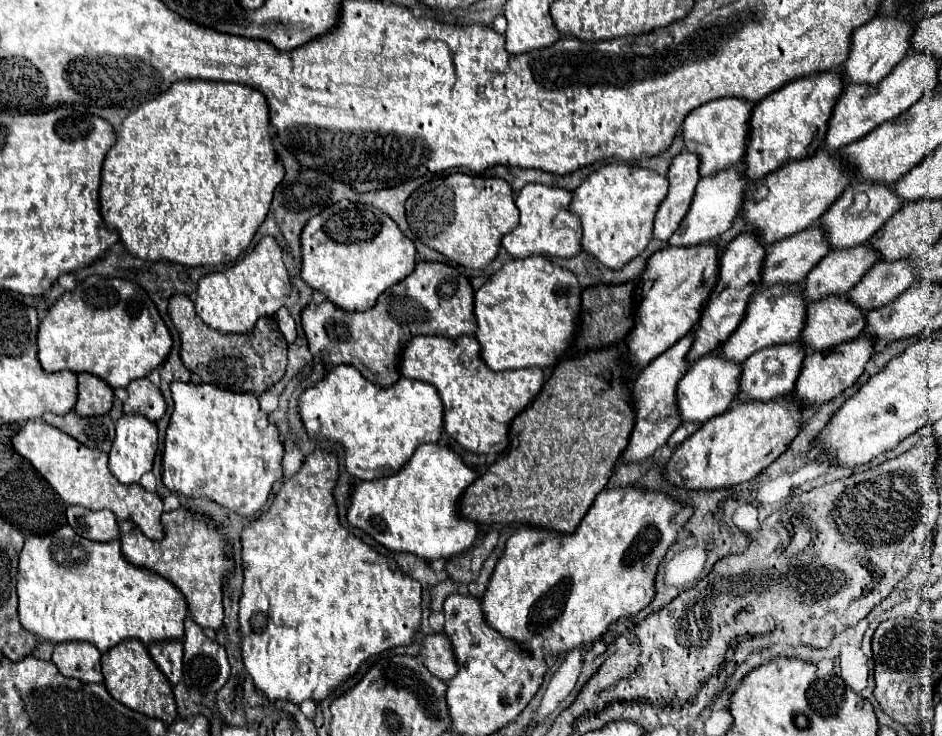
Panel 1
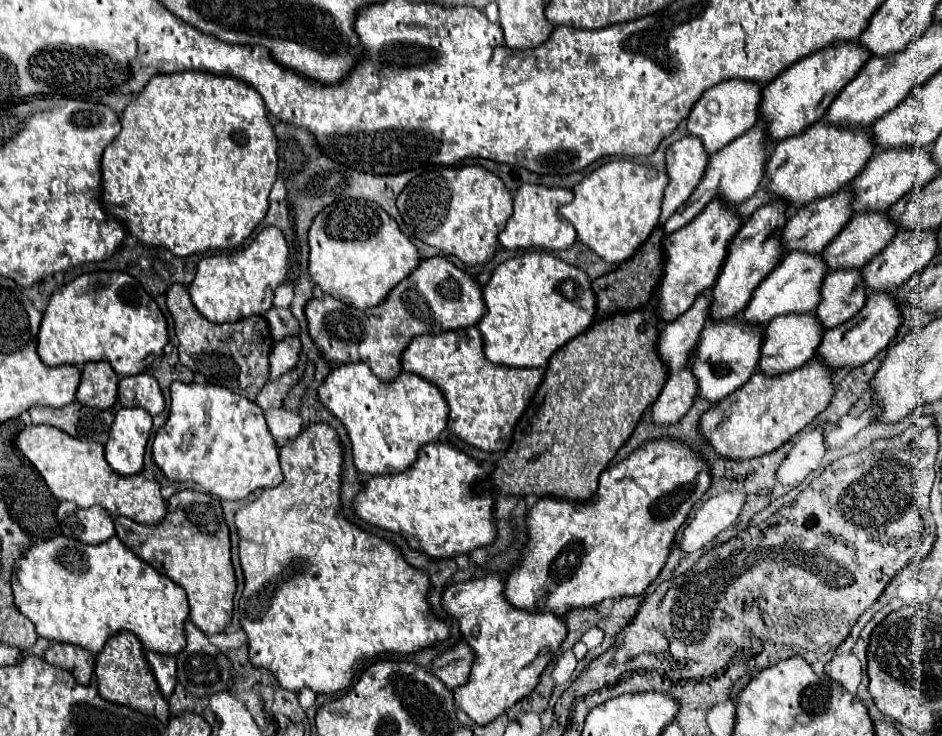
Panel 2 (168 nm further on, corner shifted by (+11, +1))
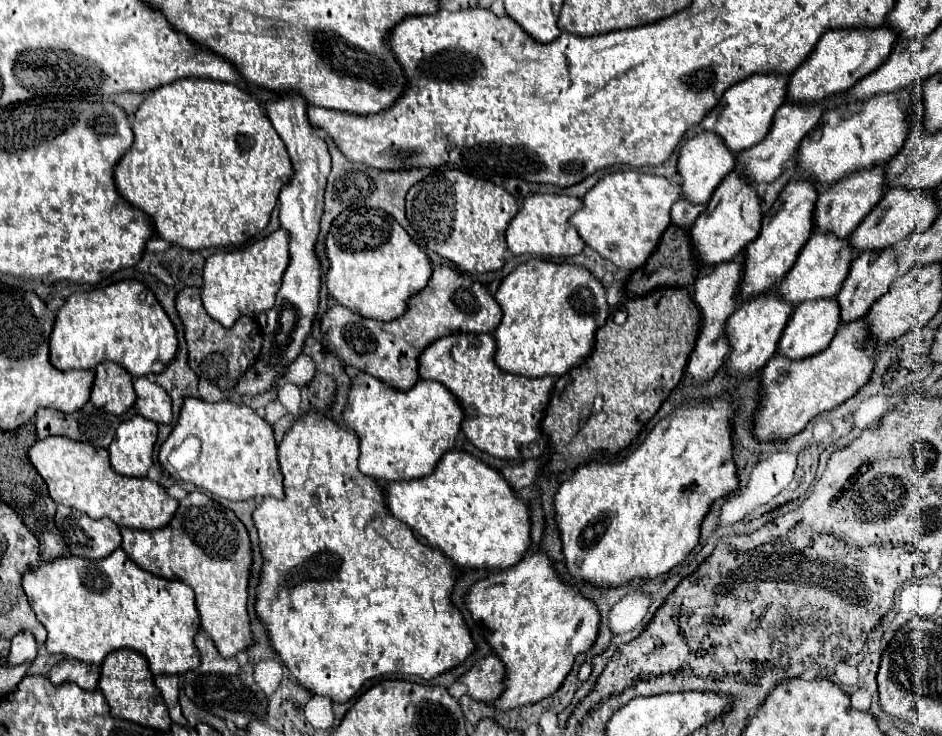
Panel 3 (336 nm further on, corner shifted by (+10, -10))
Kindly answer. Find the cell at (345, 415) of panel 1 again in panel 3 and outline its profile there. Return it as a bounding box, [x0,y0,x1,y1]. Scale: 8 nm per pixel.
[342,374,462,482]

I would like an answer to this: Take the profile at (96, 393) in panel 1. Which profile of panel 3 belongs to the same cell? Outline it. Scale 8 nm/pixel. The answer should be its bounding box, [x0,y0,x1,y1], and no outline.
[90,362,134,416]

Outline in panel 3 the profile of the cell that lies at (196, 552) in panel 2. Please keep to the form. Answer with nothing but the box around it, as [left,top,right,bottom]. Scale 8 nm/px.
[120,492,252,658]

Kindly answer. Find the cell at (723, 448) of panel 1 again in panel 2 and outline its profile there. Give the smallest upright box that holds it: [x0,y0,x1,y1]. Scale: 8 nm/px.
[701,357,835,459]

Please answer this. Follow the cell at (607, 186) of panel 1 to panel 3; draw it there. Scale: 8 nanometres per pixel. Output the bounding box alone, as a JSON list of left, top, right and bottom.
[568,170,680,270]

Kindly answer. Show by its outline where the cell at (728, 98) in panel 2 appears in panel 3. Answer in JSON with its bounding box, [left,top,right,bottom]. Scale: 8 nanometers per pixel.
[700,74,788,152]

